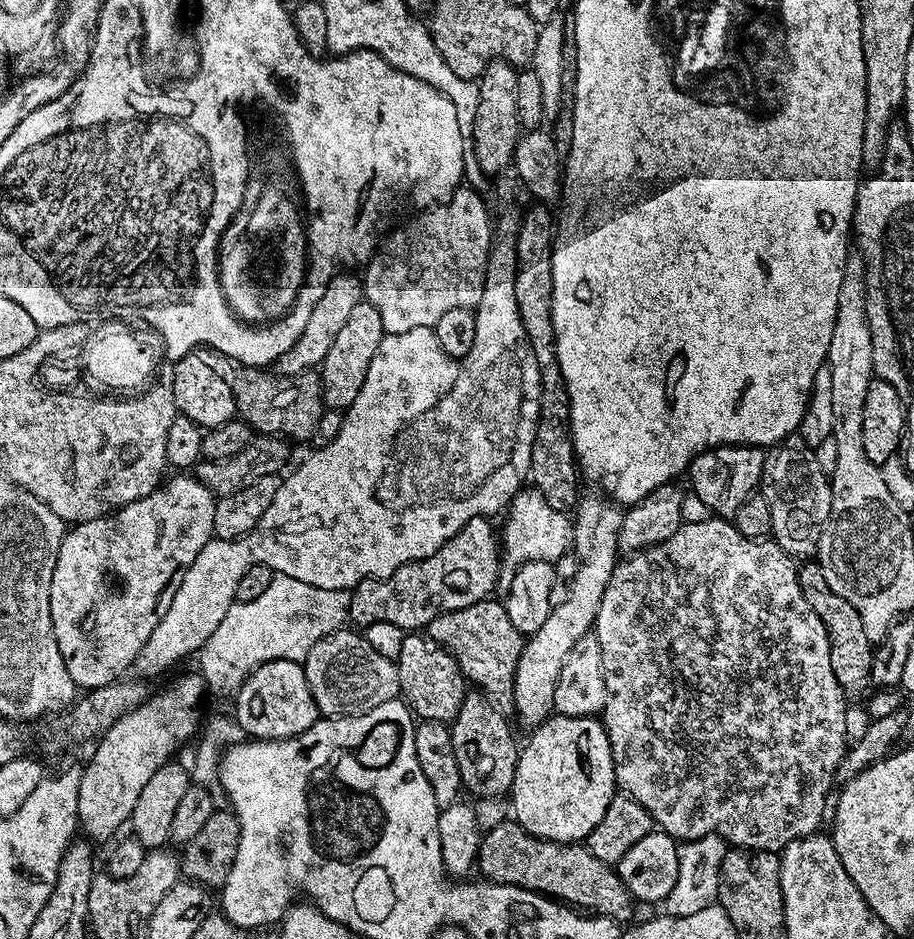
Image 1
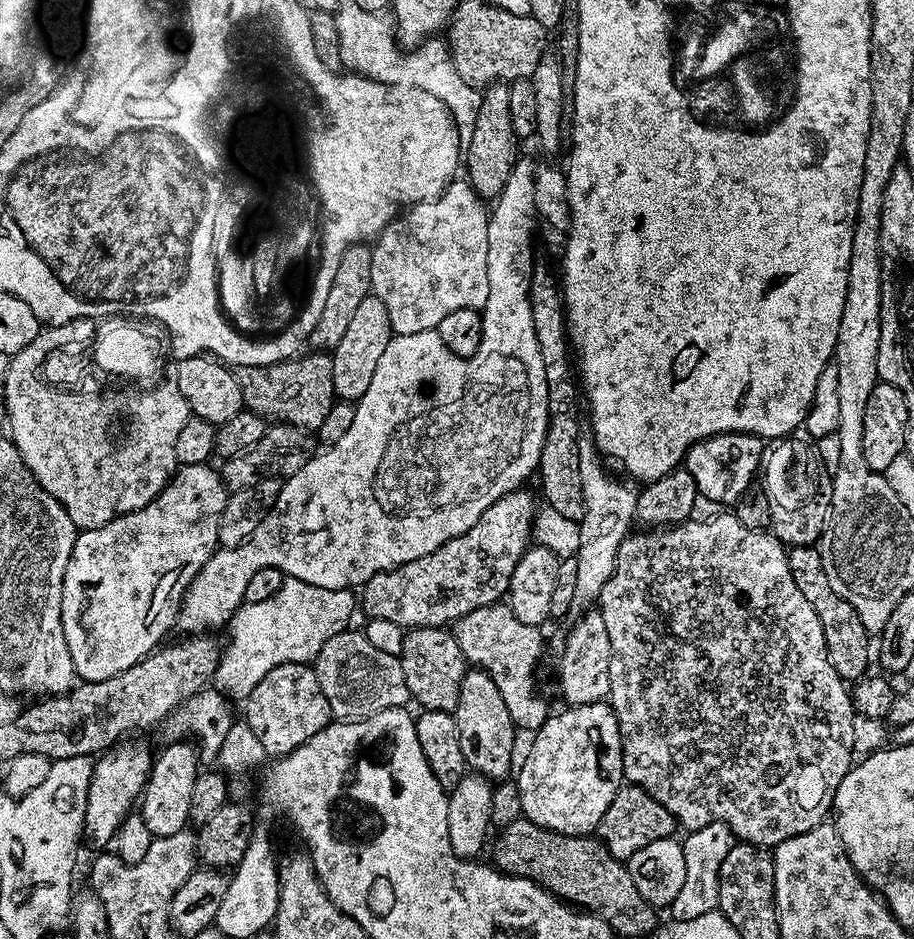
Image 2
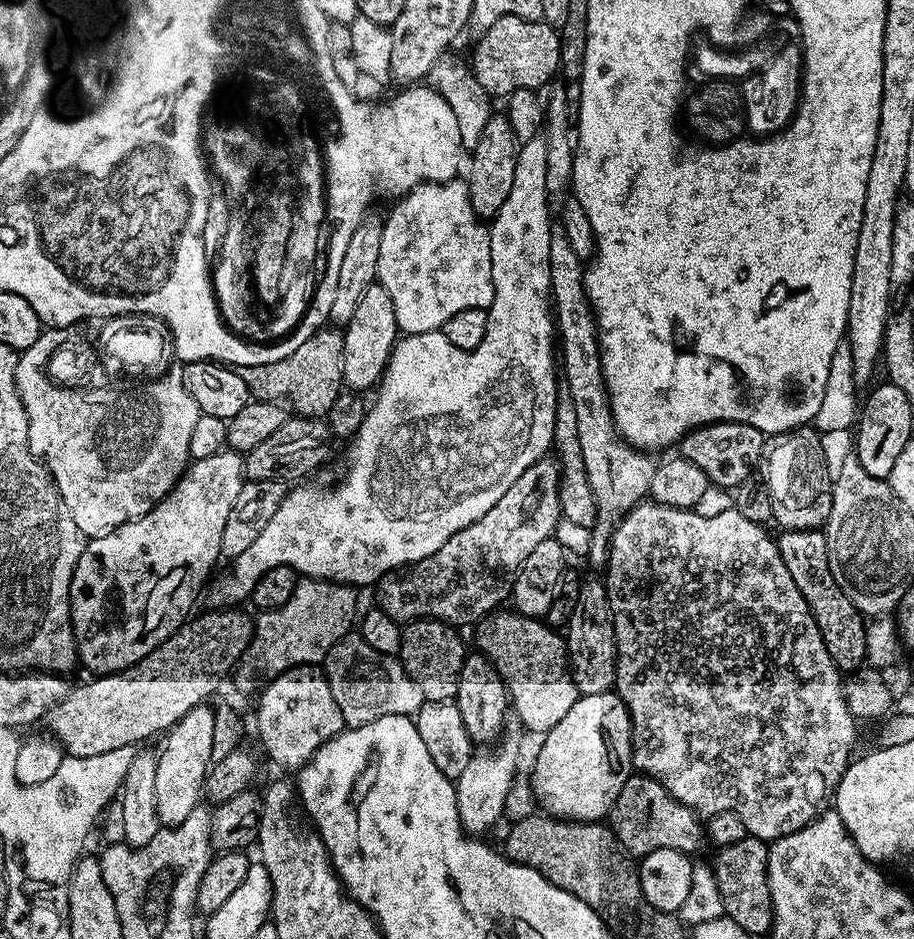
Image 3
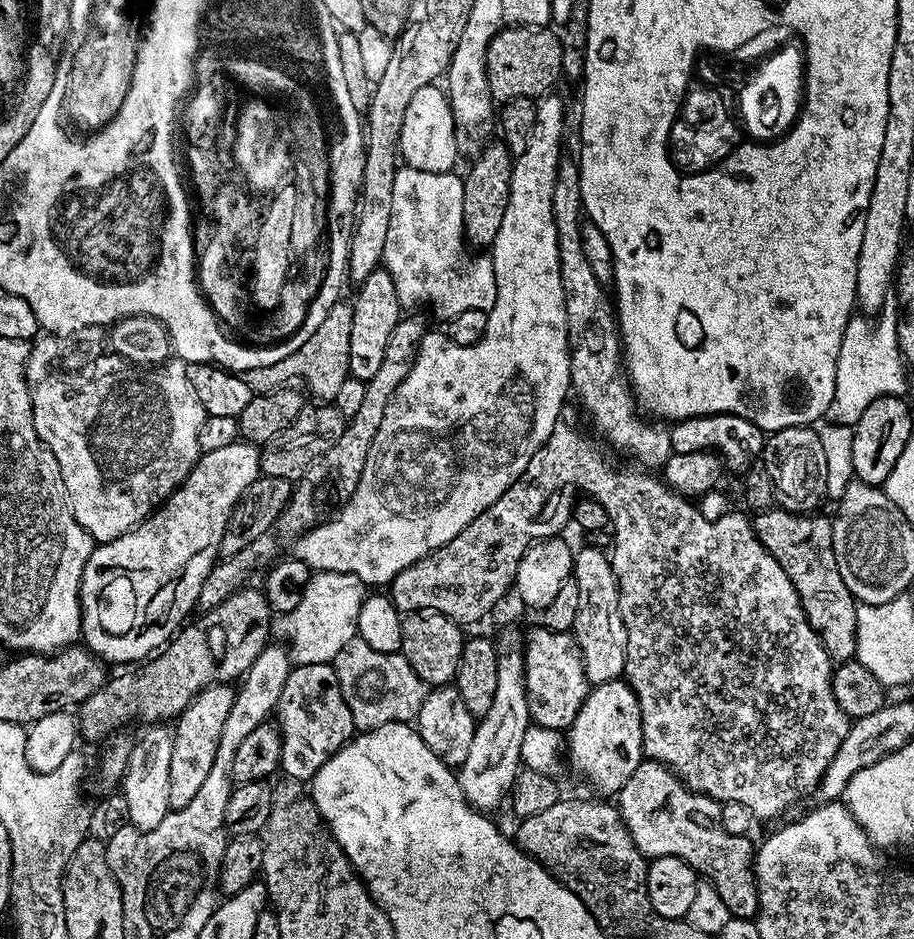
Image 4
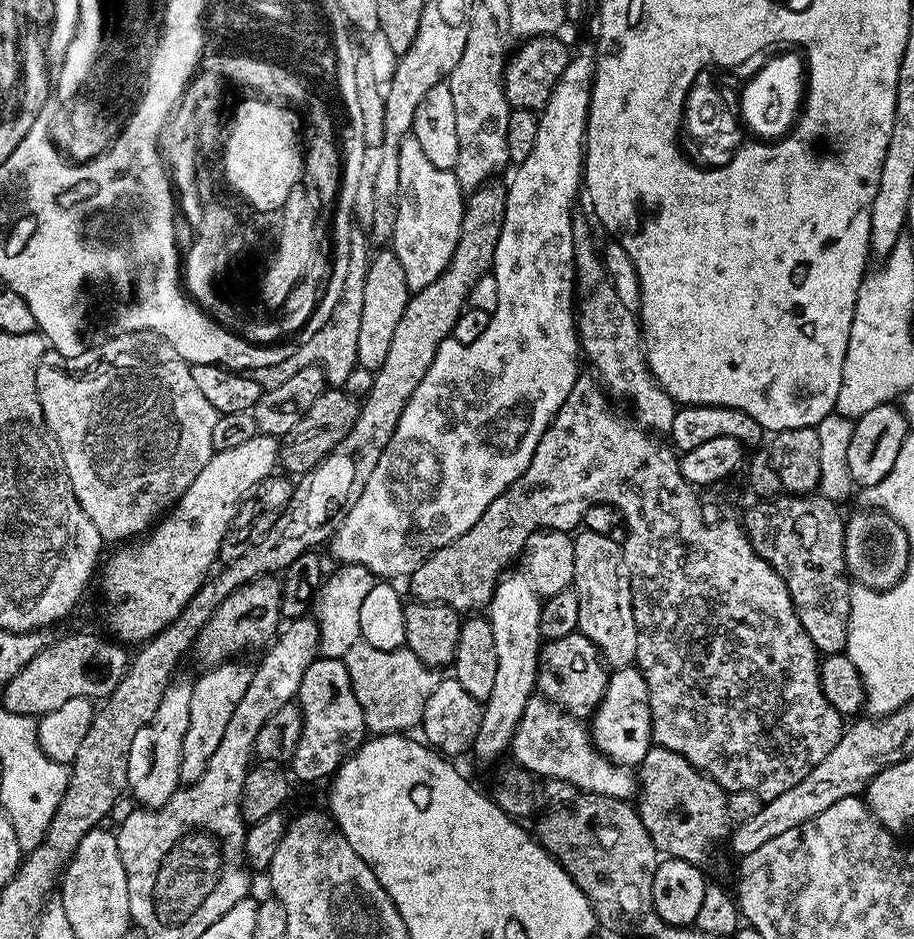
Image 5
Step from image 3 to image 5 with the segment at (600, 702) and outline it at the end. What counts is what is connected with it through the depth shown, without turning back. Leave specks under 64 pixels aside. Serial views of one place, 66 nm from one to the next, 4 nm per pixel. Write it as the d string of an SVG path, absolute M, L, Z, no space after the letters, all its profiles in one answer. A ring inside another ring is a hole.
M618 668L611 673L600 707L590 717L590 735L596 749L618 766L639 766L646 758L654 744L652 710L646 678L639 668Z

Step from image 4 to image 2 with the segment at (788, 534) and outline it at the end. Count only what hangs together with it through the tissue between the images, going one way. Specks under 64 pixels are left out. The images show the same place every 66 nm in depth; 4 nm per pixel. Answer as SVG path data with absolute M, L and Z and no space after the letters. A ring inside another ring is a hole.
M800 544L797 548L787 549L788 565L790 574L794 574L794 582L798 590L802 590L806 602L814 606L814 614L822 622L822 634L826 638L826 650L834 670L845 682L857 682L869 675L868 659L873 659L874 652L868 649L868 636L870 629L858 618L858 610L842 598L842 594L834 591L834 586L830 586L830 581L826 579L826 570L822 566L819 547L808 544Z

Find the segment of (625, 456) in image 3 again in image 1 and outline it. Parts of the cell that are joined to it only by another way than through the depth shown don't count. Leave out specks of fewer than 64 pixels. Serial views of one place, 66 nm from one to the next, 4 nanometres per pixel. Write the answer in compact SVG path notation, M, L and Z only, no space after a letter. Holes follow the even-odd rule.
M603 495L579 497L574 509L572 520L572 543L576 557L576 568L572 571L571 580L567 581L568 593L559 597L558 602L553 603L552 613L538 626L538 630L527 637L524 650L518 660L516 671L516 703L515 707L520 708L520 720L528 727L528 730L535 730L539 724L543 724L554 712L554 686L558 686L558 674L562 674L562 662L566 662L566 654L570 654L574 642L585 636L587 632L593 631L598 606L602 606L602 594L612 587L618 563L618 530L622 530L622 518L624 512L621 505L605 498Z

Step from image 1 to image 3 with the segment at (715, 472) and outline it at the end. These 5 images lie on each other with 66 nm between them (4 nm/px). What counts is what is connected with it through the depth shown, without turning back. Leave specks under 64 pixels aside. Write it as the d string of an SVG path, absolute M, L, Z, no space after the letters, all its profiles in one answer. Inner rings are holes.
M720 420L717 424L703 424L693 432L687 432L680 439L678 452L690 462L694 462L694 466L702 469L702 474L706 474L709 485L735 490L747 476L757 471L756 463L759 462L760 455L762 460L766 452L764 440L765 433L757 430L752 424Z

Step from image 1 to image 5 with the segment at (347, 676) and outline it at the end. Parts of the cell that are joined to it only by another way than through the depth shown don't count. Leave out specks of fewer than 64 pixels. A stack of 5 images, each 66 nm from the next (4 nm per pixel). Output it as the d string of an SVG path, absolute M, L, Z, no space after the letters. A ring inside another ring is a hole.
M361 639L346 650L342 659L350 670L350 686L354 686L354 696L362 706L368 732L378 736L411 733L411 728L420 724L426 698L434 694L434 686L442 678L437 669L426 667L407 646L378 650Z

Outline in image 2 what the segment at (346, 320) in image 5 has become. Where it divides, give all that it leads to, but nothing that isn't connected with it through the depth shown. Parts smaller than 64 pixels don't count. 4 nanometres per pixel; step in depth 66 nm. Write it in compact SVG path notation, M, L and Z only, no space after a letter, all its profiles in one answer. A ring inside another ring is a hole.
M320 350L309 353L309 356L279 360L266 366L235 366L236 381L242 390L245 409L269 422L293 424L309 434L315 433L325 421L337 394L331 355Z

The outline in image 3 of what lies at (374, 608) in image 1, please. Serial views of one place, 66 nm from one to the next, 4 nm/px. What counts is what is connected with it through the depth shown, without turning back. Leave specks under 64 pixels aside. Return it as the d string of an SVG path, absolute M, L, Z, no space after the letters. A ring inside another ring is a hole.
M551 459L534 462L534 466L527 468L518 478L518 482L514 482L514 486L510 486L510 490L506 490L506 494L502 494L502 498L498 498L498 502L494 502L494 506L490 506L490 510L486 510L482 518L478 518L478 522L458 530L458 534L442 542L442 546L438 546L434 554L413 564L406 564L403 568L397 568L394 572L387 572L376 581L374 591L378 608L397 622L430 619L443 620L444 623L453 626L472 626L485 616L495 613L503 605L500 603L509 599L512 581L516 579L516 572L522 566L522 562L530 558L538 542L553 535L562 519L558 502L562 468L555 459Z

